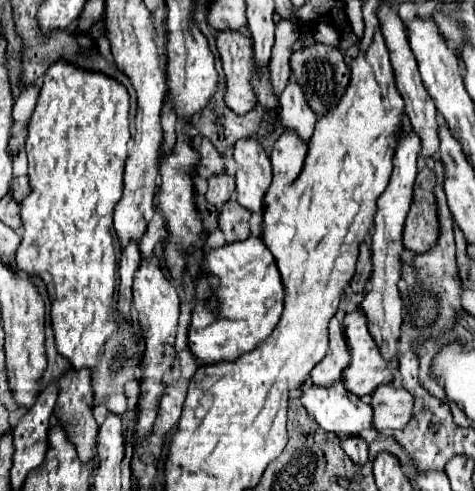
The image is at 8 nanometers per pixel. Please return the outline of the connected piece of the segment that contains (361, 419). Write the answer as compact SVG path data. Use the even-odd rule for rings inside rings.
M341 381L329 387L301 385L301 403L307 409L309 417L313 417L325 431L337 433L337 435L359 435L361 429L371 429L371 405L363 403L357 395L349 393Z

